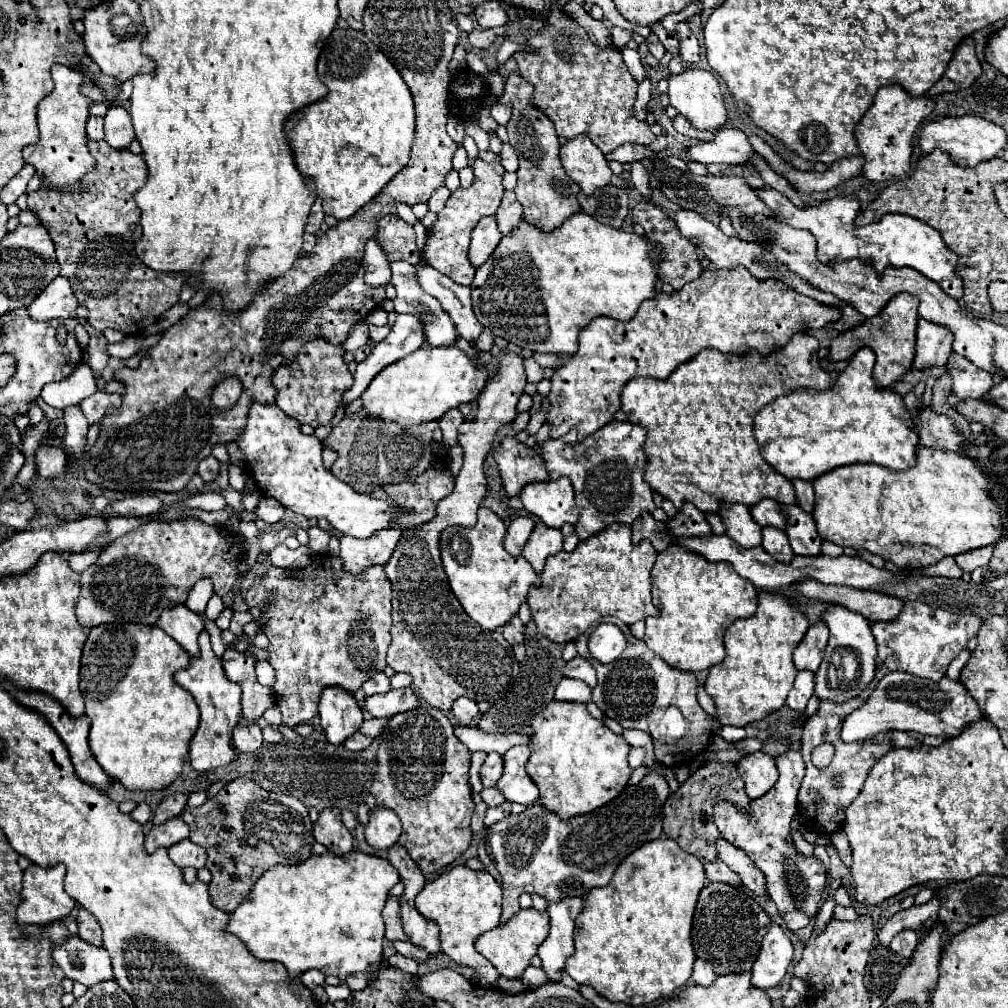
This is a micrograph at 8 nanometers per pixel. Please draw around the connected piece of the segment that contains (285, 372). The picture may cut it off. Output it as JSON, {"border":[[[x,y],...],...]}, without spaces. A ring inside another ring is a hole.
{"border":[[[314,339],[304,343],[302,355],[292,361],[290,365],[278,367],[272,375],[272,383],[278,389],[276,405],[298,423],[330,423],[336,409],[338,399],[342,399],[342,391],[352,387],[354,379],[344,363],[344,349],[342,345],[332,345],[324,339]]]}

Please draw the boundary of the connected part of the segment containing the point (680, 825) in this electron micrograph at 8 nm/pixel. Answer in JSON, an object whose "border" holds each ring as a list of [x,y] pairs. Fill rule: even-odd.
{"border":[[[708,763],[700,767],[696,773],[692,773],[676,793],[672,793],[664,803],[662,823],[664,823],[664,835],[674,839],[686,853],[702,859],[702,861],[714,861],[718,859],[716,841],[722,837],[720,831],[714,825],[714,805],[720,801],[734,803],[740,811],[750,811],[750,797],[744,791],[742,777],[738,775],[736,767],[726,763]]]}

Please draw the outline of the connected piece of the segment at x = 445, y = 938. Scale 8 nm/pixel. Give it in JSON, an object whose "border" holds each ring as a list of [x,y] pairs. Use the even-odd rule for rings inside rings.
{"border":[[[466,865],[452,867],[434,881],[426,883],[416,897],[416,909],[422,913],[422,917],[434,921],[440,927],[442,951],[458,965],[472,967],[482,987],[496,987],[500,975],[492,963],[482,959],[482,955],[474,949],[474,943],[478,935],[500,925],[500,903],[502,889],[496,879],[488,871],[472,871]]]}

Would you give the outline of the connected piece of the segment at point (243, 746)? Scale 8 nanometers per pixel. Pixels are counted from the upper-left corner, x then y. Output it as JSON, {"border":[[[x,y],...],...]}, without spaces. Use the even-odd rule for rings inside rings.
{"border":[[[238,725],[234,729],[234,737],[232,737],[232,743],[238,751],[254,751],[262,745],[262,729],[256,725],[256,737],[250,733],[250,727],[248,725]]]}

